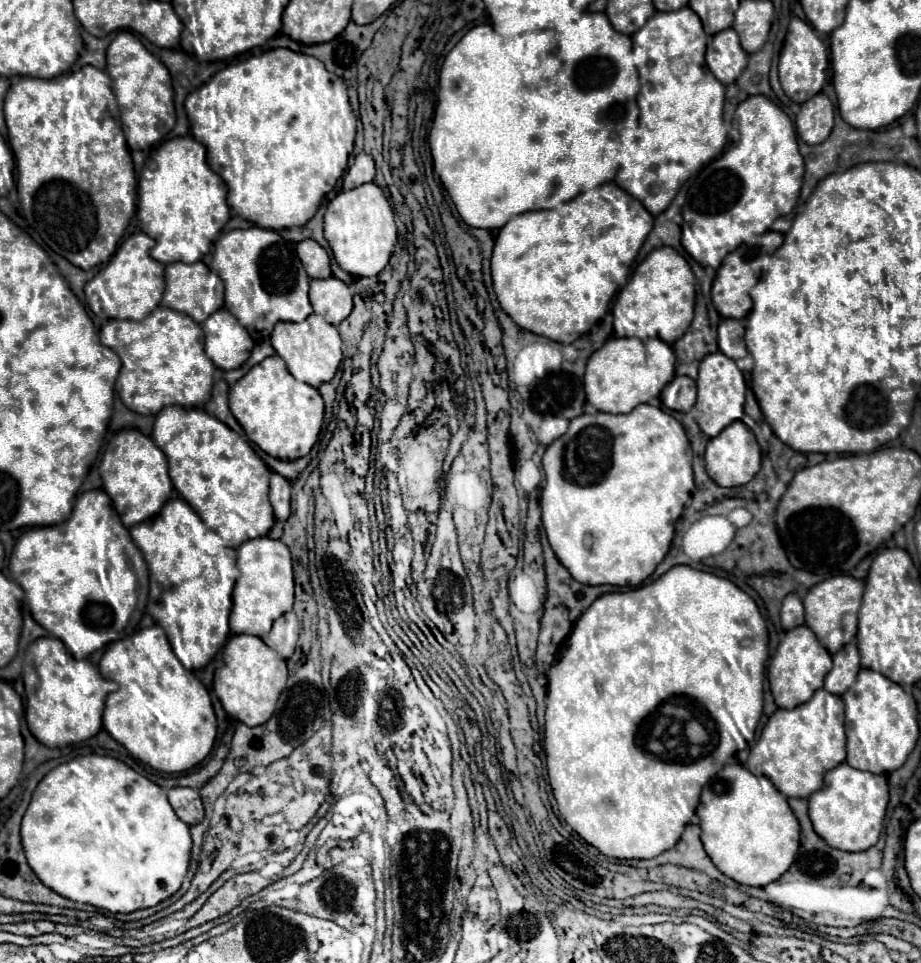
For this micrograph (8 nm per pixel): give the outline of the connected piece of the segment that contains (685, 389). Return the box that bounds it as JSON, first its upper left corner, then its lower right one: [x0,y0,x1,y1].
[660,376,696,412]

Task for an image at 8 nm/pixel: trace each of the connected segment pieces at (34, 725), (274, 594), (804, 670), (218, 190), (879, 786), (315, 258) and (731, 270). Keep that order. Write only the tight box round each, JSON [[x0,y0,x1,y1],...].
[[22,638,116,748],[230,536,294,638],[768,626,832,708],[138,136,230,264],[808,762,888,852],[296,240,332,278],[712,252,756,320]]

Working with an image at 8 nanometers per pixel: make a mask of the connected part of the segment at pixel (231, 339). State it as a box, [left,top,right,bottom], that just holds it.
[202,308,254,370]

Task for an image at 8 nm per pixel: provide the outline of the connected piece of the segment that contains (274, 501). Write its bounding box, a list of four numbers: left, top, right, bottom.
[270,474,290,520]

